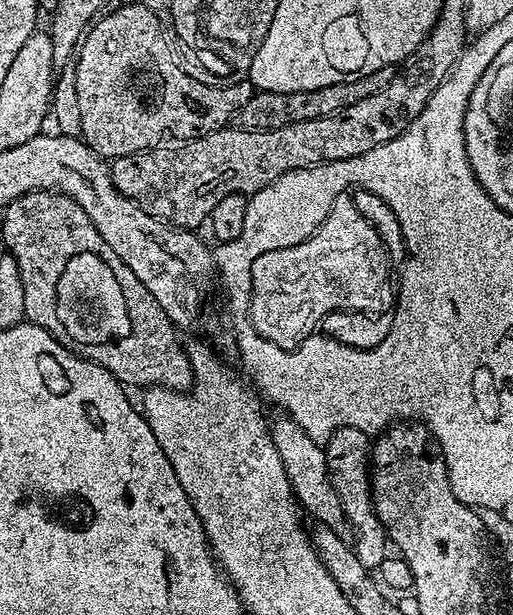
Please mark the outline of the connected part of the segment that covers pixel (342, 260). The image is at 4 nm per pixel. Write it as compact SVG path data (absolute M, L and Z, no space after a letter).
M343 194L332 202L332 210L328 210L328 218L318 229L304 242L296 246L288 246L280 250L268 250L268 254L260 254L256 262L252 264L252 294L250 295L254 306L254 319L257 320L258 335L263 336L270 344L275 344L287 350L297 350L300 342L304 342L309 336L315 335L316 329L321 325L322 319L330 312L372 312L375 314L383 311L382 304L393 305L396 300L392 291L392 280L390 284L390 272L386 269L386 248L382 245L382 240L378 237L378 232L366 221L366 216L354 205L353 195Z

